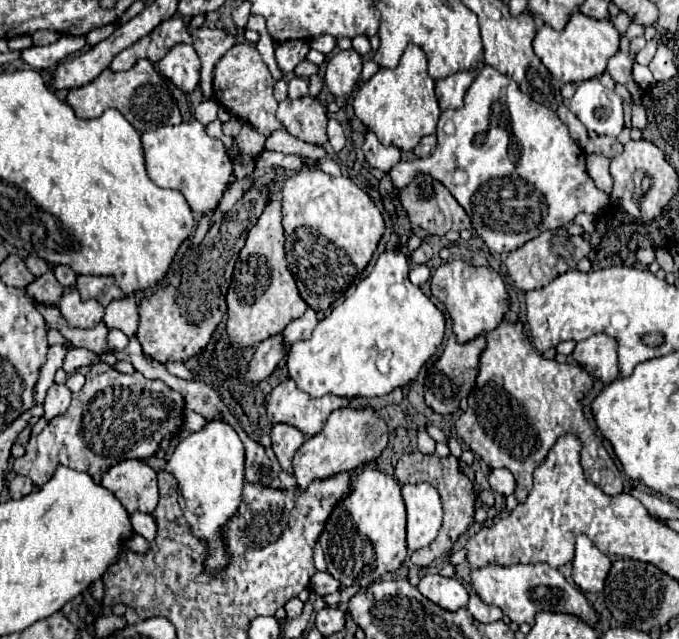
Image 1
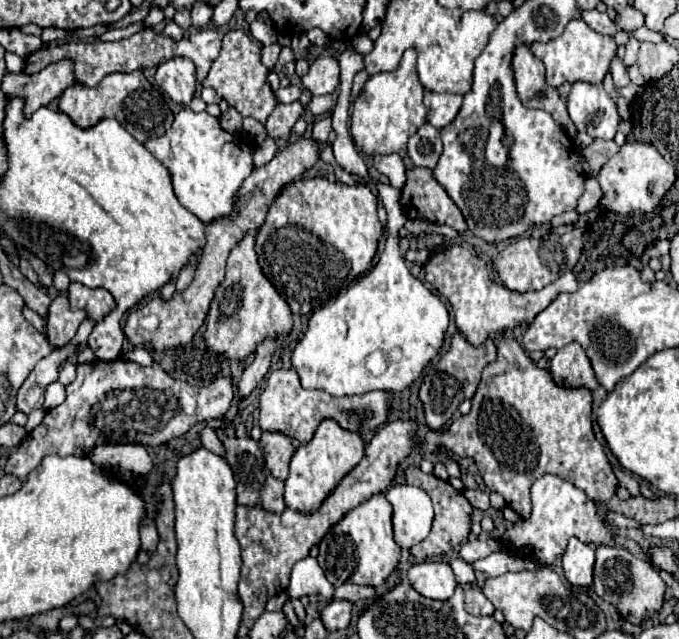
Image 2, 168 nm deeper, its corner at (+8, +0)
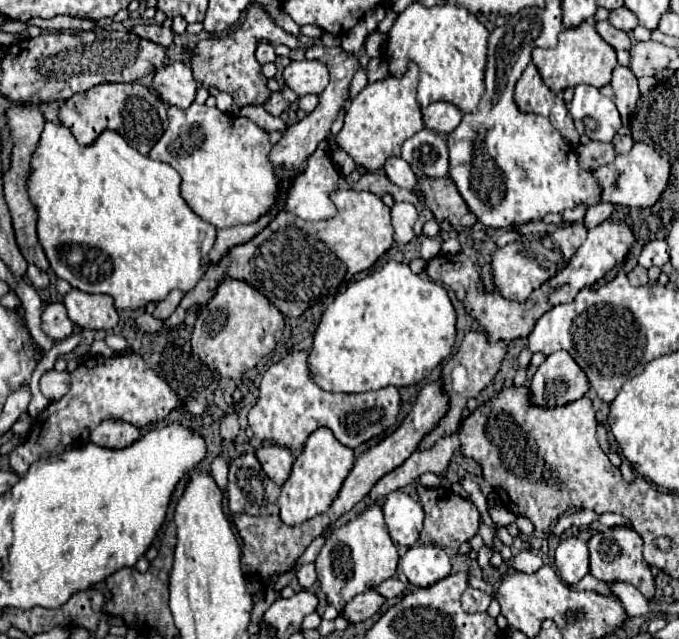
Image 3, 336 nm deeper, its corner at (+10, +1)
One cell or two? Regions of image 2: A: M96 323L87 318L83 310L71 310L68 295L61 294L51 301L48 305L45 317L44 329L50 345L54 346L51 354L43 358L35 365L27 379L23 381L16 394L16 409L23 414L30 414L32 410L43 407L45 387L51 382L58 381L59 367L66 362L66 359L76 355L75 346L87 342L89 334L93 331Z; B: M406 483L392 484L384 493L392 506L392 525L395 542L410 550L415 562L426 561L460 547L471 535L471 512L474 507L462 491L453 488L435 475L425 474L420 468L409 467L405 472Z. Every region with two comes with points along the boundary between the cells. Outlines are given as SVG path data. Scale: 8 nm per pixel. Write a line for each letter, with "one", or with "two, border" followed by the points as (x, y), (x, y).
A: two, border (86, 317), (78, 326), (73, 337), (65, 345), (54, 348)
B: two, border (406, 483), (420, 487), (429, 496), (433, 509), (433, 519), (426, 537), (409, 549)

